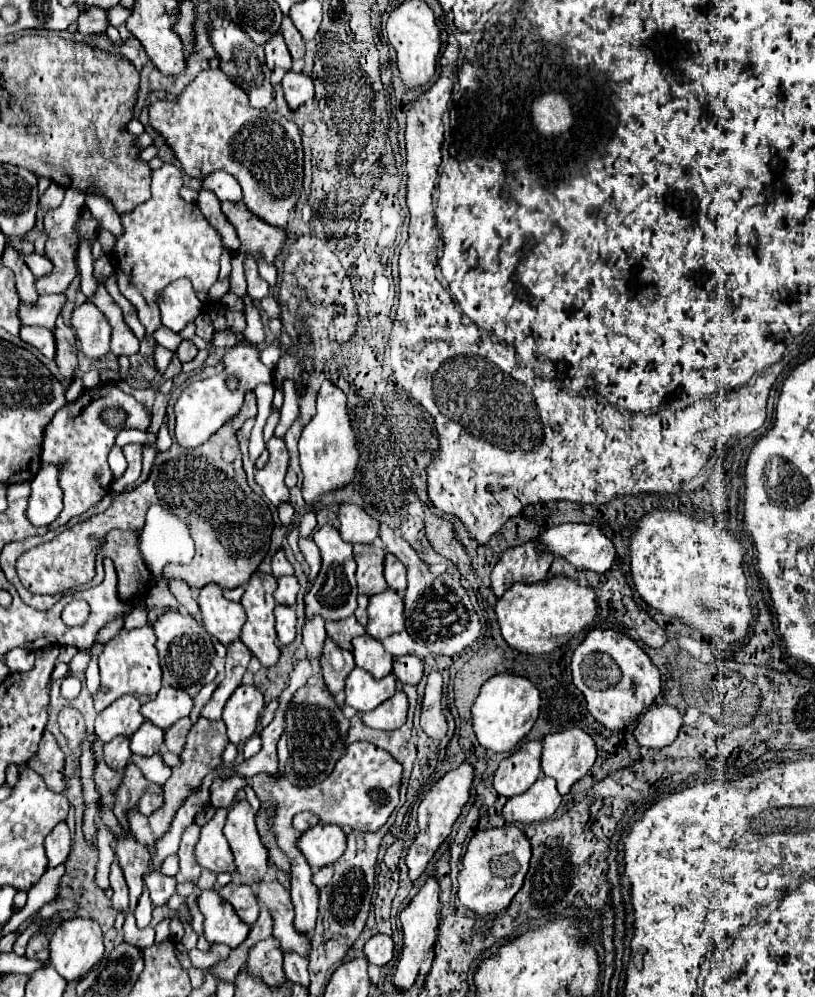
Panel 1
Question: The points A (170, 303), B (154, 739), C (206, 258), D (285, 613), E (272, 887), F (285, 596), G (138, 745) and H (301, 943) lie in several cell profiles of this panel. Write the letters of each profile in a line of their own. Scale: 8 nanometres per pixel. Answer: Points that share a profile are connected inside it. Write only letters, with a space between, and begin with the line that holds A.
A
B G
C
D
E H
F

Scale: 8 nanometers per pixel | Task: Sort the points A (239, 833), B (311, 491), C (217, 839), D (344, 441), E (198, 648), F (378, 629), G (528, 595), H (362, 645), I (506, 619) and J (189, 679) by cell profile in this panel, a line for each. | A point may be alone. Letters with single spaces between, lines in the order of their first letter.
A
B D
C
E J
F
G I
H

